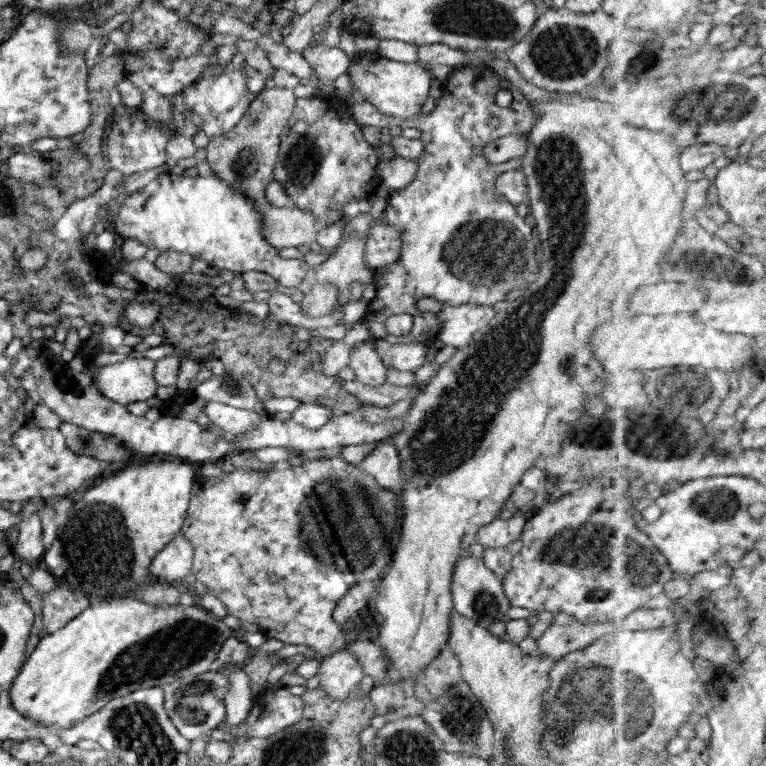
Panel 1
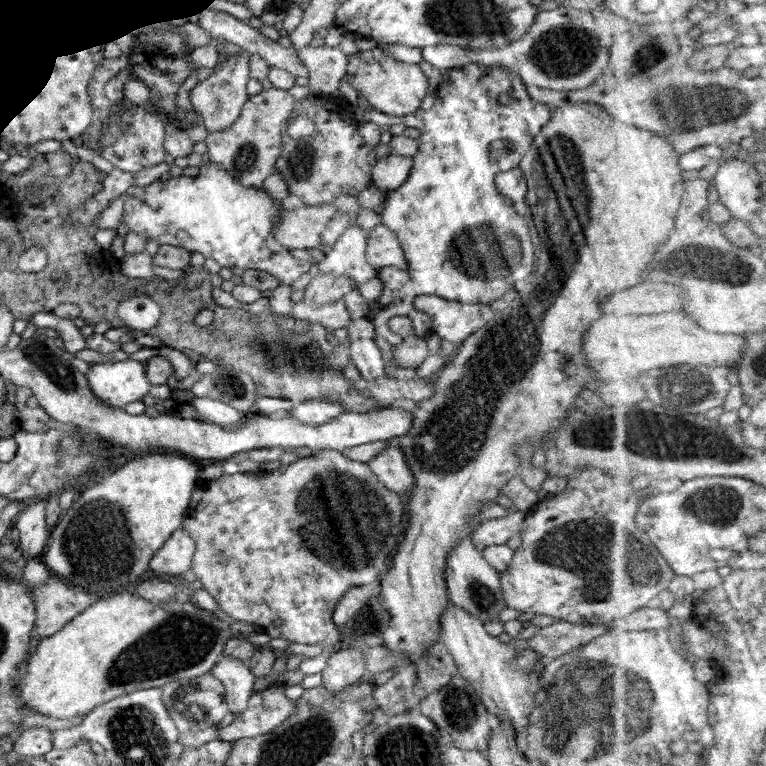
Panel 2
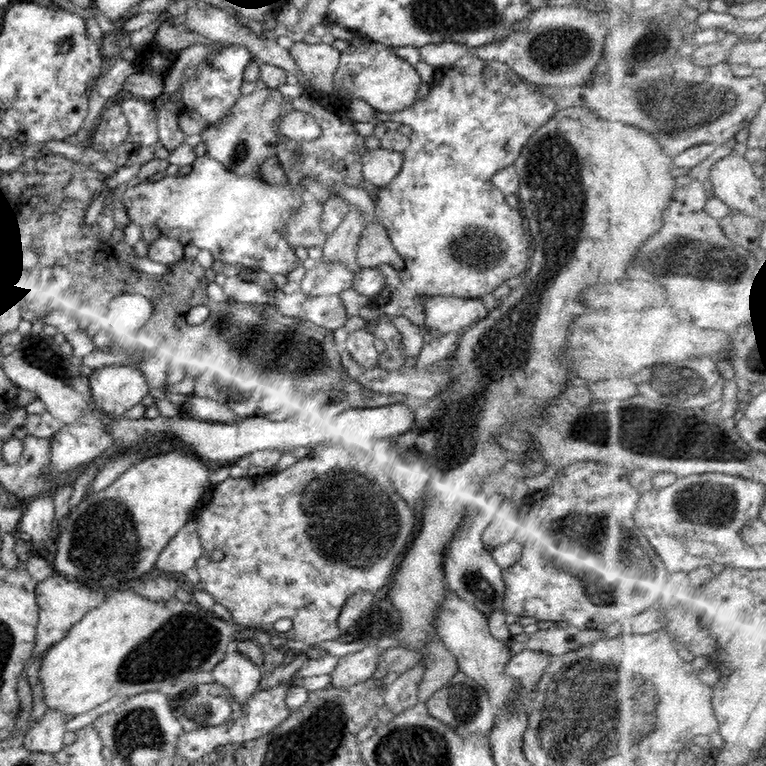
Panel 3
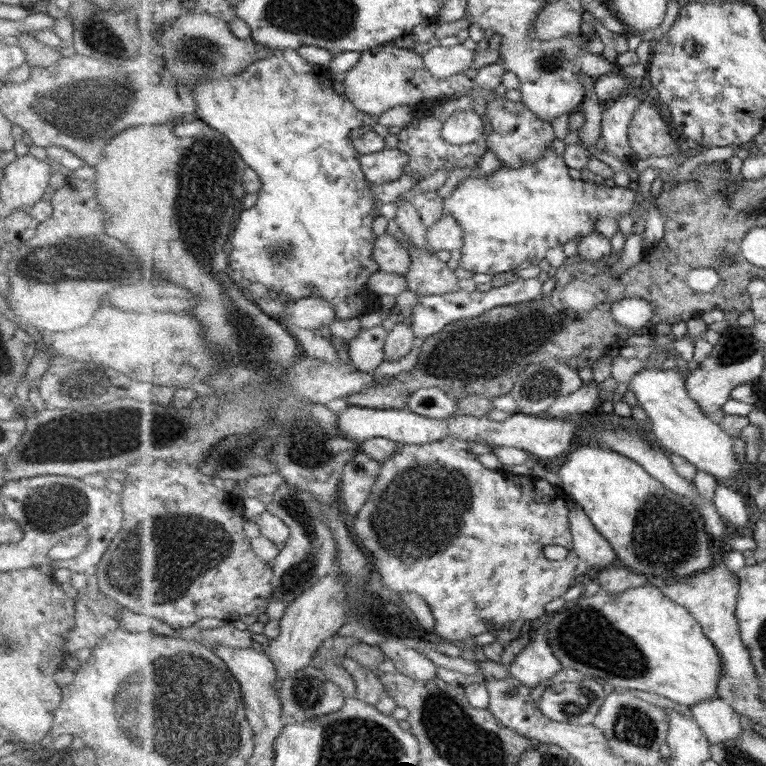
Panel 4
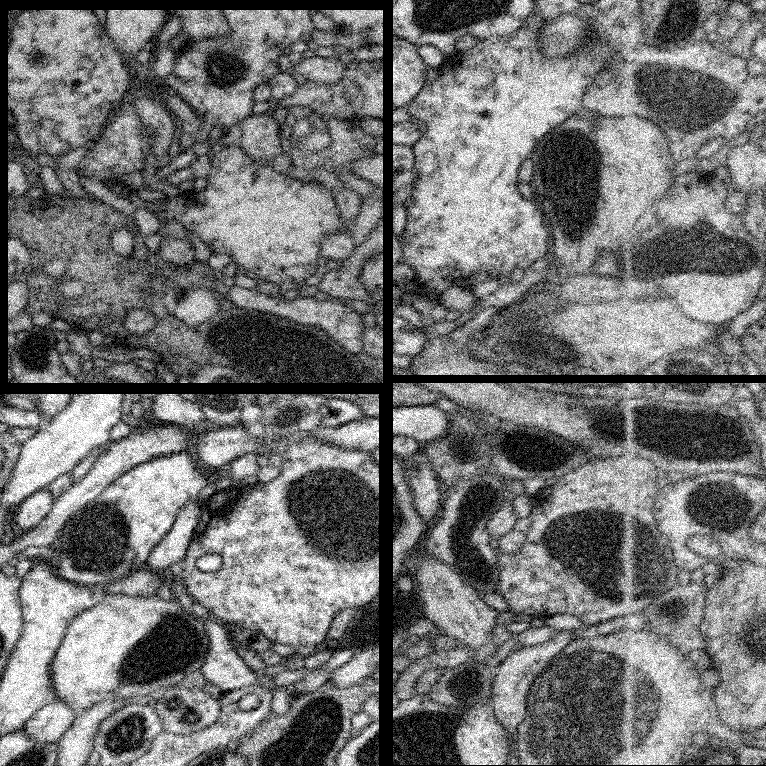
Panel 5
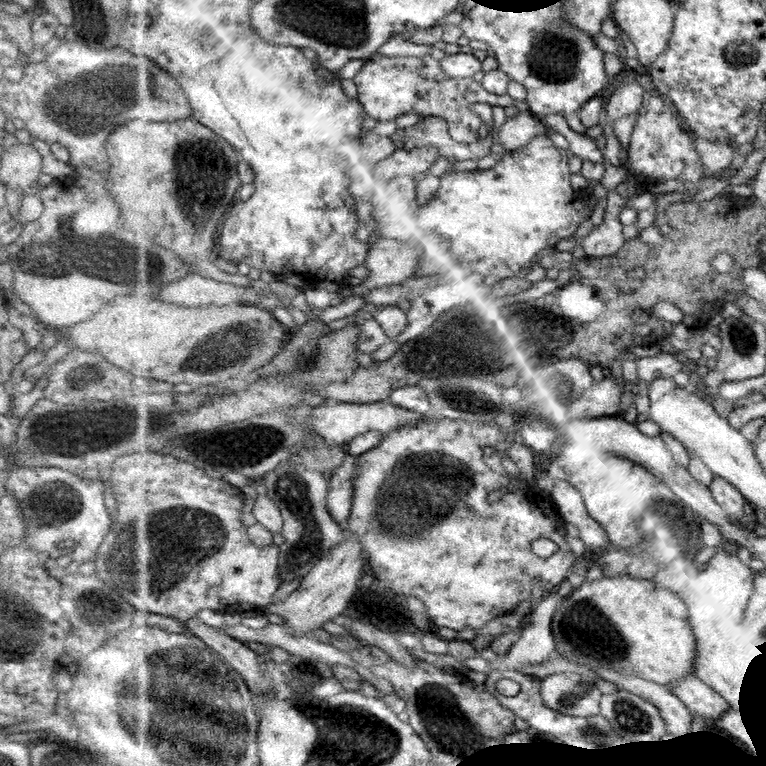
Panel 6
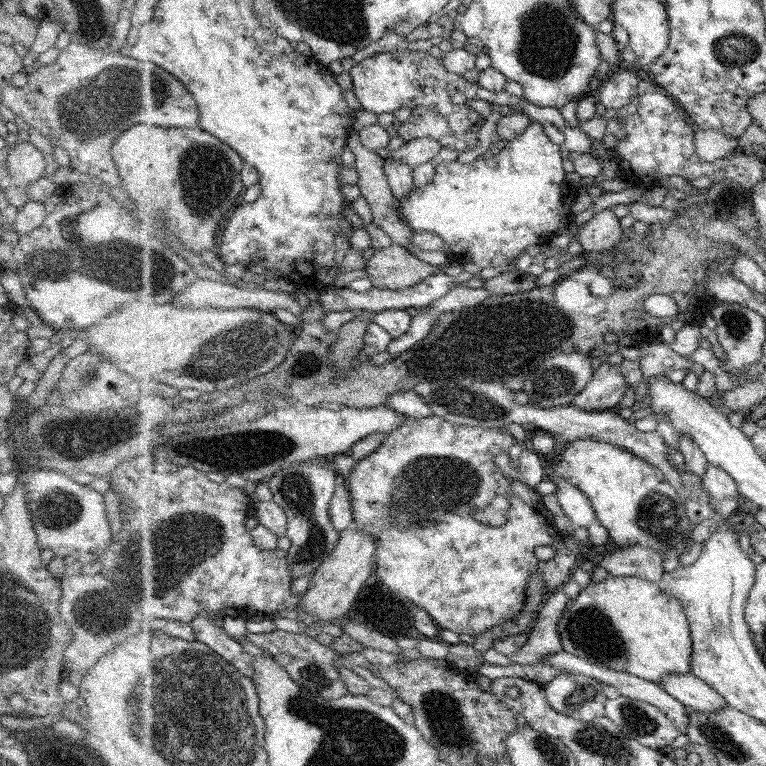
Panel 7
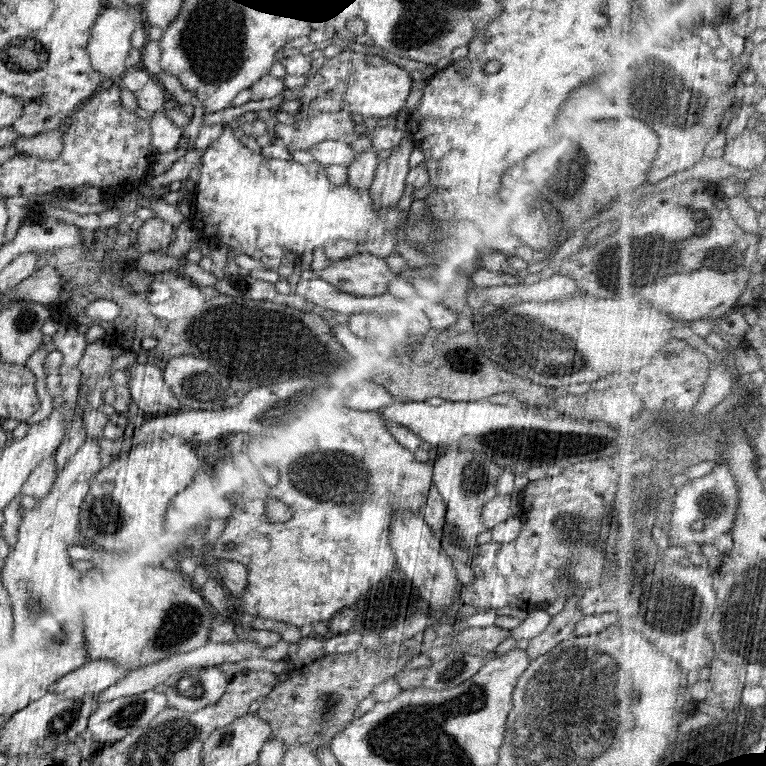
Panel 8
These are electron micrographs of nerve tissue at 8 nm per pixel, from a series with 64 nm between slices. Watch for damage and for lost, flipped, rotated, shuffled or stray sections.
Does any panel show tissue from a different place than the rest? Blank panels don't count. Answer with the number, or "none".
none

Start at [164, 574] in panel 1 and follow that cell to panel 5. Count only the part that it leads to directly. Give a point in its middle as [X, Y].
[173, 548]

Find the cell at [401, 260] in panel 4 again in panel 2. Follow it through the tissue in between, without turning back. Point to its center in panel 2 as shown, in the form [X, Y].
[383, 249]

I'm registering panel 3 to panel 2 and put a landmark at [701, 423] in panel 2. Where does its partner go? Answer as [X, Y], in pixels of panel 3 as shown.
[695, 420]

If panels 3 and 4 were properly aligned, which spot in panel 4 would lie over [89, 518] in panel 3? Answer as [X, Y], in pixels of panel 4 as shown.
[682, 515]

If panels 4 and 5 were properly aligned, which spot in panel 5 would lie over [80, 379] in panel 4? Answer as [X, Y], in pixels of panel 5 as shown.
[695, 370]

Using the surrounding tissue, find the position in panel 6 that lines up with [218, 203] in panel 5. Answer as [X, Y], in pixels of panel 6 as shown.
[559, 198]

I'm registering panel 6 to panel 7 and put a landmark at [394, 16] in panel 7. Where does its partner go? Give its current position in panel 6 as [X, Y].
[398, 21]

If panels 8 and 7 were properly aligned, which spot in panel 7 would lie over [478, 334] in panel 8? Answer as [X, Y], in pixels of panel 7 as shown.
[292, 339]

